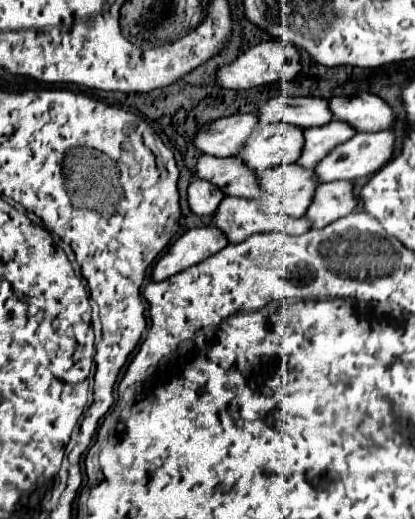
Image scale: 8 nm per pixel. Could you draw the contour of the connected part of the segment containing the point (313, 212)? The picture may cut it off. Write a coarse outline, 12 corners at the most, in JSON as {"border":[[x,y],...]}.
{"border":[[350,181],[322,183],[306,211],[322,229],[356,207]]}

